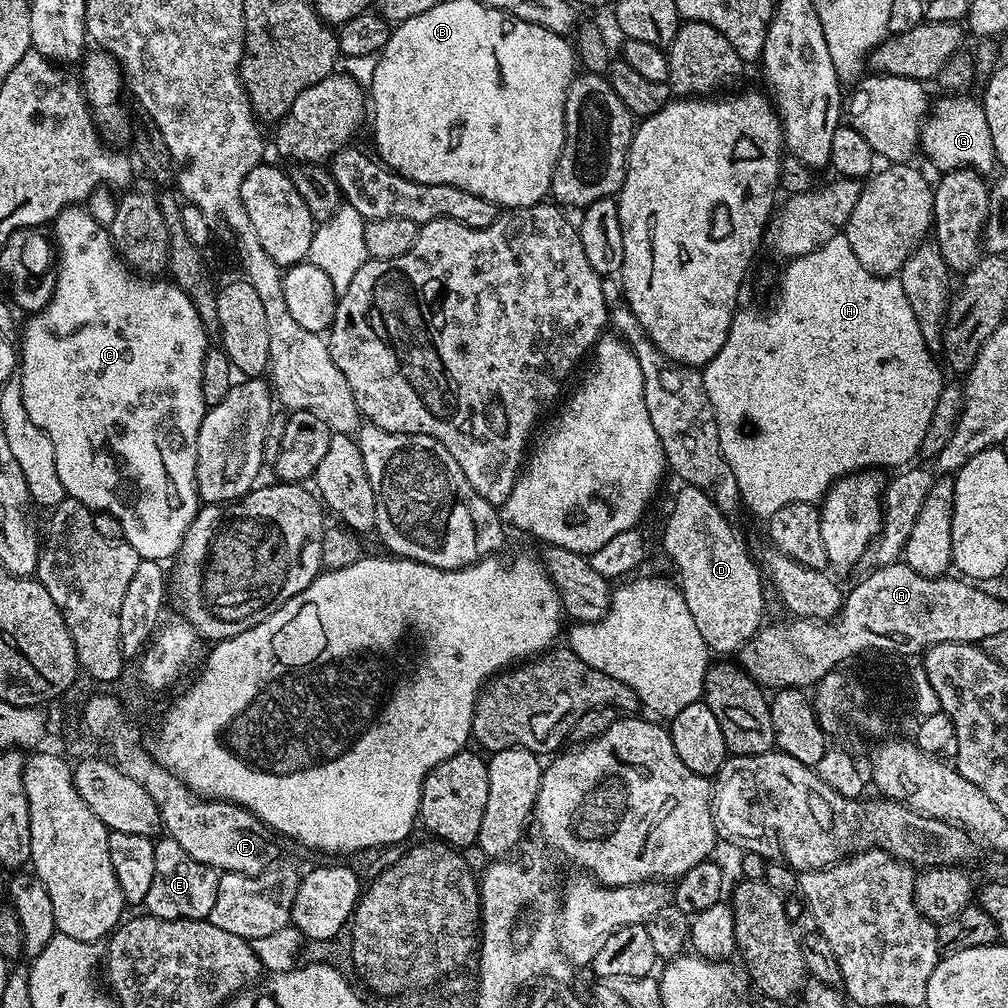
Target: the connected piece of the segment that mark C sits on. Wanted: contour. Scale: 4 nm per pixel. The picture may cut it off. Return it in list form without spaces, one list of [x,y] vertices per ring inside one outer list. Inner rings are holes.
[[[84,206],[64,208],[54,221],[54,244],[58,249],[56,289],[48,305],[29,319],[32,321],[25,326],[24,332],[22,328],[22,349],[18,354],[18,383],[22,402],[34,426],[41,428],[50,438],[50,442],[54,442],[54,462],[58,466],[58,478],[62,478],[65,493],[90,509],[114,514],[114,518],[122,522],[123,540],[134,546],[141,560],[168,562],[180,549],[182,538],[202,504],[201,496],[197,492],[196,463],[199,427],[202,426],[206,411],[202,396],[202,368],[210,341],[198,318],[198,310],[194,310],[194,302],[190,302],[188,295],[171,279],[145,278],[133,272],[117,252],[111,231],[105,225],[103,228],[86,209]]]

